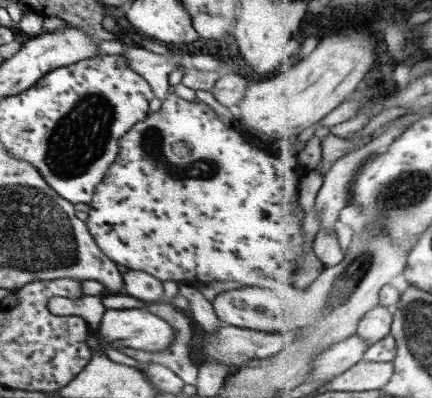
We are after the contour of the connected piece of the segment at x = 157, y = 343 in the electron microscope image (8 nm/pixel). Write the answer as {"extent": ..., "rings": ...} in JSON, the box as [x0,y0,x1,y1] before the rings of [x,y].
{"extent":[95,309,174,353],"rings":[[[107,309],[95,331],[113,350],[129,348],[153,353],[163,352],[171,344],[174,329],[165,320],[153,317],[153,313],[145,309]]]}

